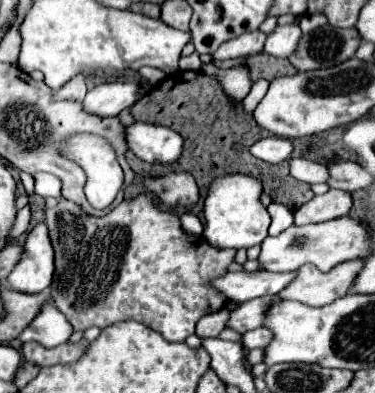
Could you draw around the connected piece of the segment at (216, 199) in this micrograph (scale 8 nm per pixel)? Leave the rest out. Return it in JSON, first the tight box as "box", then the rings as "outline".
{"box":[202,173,270,249],"outline":[[[236,173],[214,179],[204,203],[206,227],[202,237],[218,249],[250,249],[254,245],[260,245],[262,239],[268,235],[270,225],[270,215],[260,203],[260,193],[262,185],[250,175]]]}

